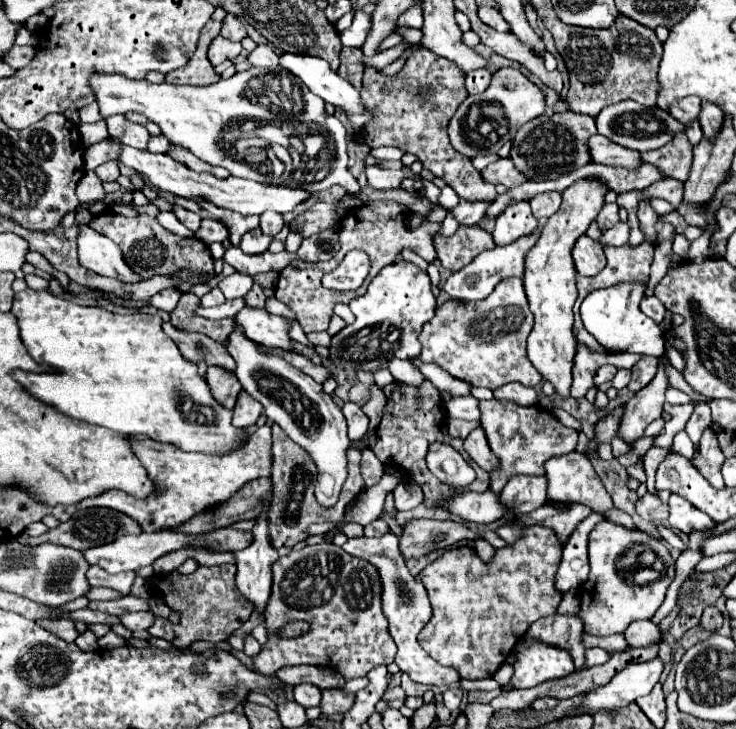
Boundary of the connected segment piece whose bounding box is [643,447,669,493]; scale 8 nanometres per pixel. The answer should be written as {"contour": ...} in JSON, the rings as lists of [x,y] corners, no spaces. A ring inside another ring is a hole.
{"contour":[[[651,447],[645,457],[643,457],[643,463],[645,463],[645,473],[647,473],[647,491],[649,493],[657,493],[655,491],[655,473],[657,473],[657,467],[659,463],[667,457],[669,449],[661,449],[661,447]]]}

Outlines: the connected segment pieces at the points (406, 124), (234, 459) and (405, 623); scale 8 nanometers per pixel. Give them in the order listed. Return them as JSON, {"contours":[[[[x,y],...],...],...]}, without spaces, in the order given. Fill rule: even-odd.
{"contours":[[[[427,49],[425,53],[413,53],[397,77],[383,77],[377,69],[365,67],[361,99],[371,107],[371,111],[375,111],[379,127],[375,127],[375,131],[365,131],[363,139],[371,149],[393,145],[417,155],[425,169],[435,177],[441,177],[465,201],[493,203],[497,199],[495,187],[481,177],[481,173],[471,165],[471,159],[459,155],[451,147],[447,137],[447,125],[465,97],[465,75],[455,69],[453,63],[447,63],[447,59],[441,59]],[[419,91],[423,95],[417,95]]],[[[271,425],[259,427],[247,441],[247,445],[235,453],[227,455],[203,455],[203,453],[187,453],[179,451],[179,447],[171,447],[167,443],[159,443],[153,439],[137,441],[133,443],[133,451],[147,469],[149,477],[157,485],[155,493],[147,499],[129,499],[129,495],[123,495],[121,491],[109,491],[107,495],[85,499],[83,503],[77,503],[79,509],[89,507],[107,507],[121,511],[135,519],[143,531],[161,531],[161,529],[173,529],[189,519],[193,519],[199,513],[205,513],[217,505],[227,503],[245,483],[259,479],[259,477],[271,477],[273,467],[273,455],[271,455]]],[[[389,531],[383,537],[357,537],[357,539],[349,539],[343,549],[349,555],[367,559],[373,567],[377,567],[379,577],[381,577],[381,603],[383,603],[383,615],[389,621],[389,635],[393,637],[395,645],[397,645],[397,657],[395,663],[399,665],[399,669],[403,673],[407,673],[415,683],[421,685],[431,685],[431,687],[443,687],[443,685],[453,685],[457,683],[461,677],[455,669],[451,667],[443,667],[439,663],[435,663],[425,651],[423,647],[417,643],[417,635],[419,631],[425,627],[425,623],[431,619],[431,603],[427,597],[427,591],[423,587],[423,583],[419,579],[415,579],[407,565],[405,559],[399,551],[399,539]]]]}

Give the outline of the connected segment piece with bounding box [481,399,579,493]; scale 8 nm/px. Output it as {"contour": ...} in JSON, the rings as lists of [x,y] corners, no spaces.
{"contour":[[[481,401],[481,427],[487,435],[491,451],[501,459],[501,469],[491,473],[491,491],[505,487],[507,479],[517,473],[543,475],[545,461],[551,457],[571,453],[577,445],[577,431],[565,427],[551,411],[543,407],[521,407],[513,401]]]}

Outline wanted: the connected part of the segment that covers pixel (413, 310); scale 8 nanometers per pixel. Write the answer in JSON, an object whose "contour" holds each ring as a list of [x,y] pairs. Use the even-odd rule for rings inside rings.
{"contour":[[[397,261],[379,271],[379,275],[369,283],[369,289],[365,295],[355,297],[351,301],[351,311],[355,315],[355,323],[347,325],[343,331],[339,331],[331,339],[331,363],[345,371],[355,371],[357,367],[363,367],[363,371],[377,371],[379,367],[387,367],[387,359],[413,359],[421,351],[419,343],[419,331],[423,323],[427,323],[435,315],[435,295],[431,293],[431,281],[425,271],[415,267],[409,261]]]}

